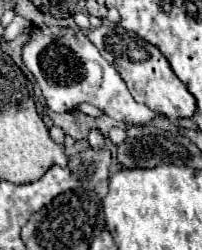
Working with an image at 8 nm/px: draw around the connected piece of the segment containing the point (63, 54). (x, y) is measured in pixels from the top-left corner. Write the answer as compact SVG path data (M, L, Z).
M36 25L36 29L28 35L28 41L22 45L22 61L40 85L46 107L54 113L74 111L80 103L92 103L108 117L128 125L148 123L154 117L154 111L132 99L124 79L80 29Z

